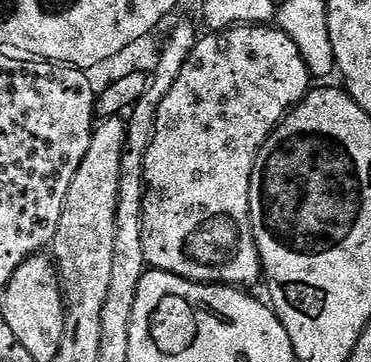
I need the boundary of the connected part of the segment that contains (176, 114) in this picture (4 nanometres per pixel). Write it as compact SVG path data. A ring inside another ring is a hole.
M241 26L230 28L227 32L204 34L197 39L196 45L182 66L181 73L170 92L158 108L154 140L144 156L144 213L141 216L144 239L145 262L149 269L158 272L169 272L183 280L193 280L196 284L226 284L241 290L251 289L251 284L261 283L262 265L260 251L252 229L250 214L252 175L260 152L272 132L283 122L284 117L308 95L313 87L314 78L308 72L308 66L302 54L288 35L279 26Z

